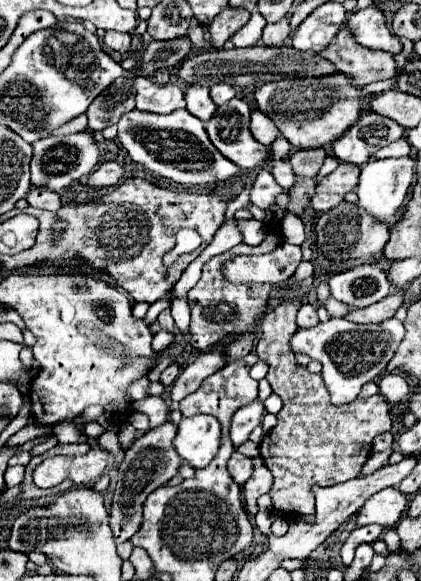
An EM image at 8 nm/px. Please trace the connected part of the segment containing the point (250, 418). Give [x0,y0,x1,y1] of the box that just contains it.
[230,399,264,449]

